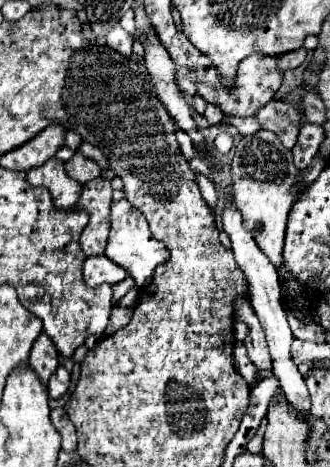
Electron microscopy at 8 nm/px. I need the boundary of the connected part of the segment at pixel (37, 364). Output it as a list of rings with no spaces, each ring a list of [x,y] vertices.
[[[45,333],[39,335],[37,341],[33,343],[33,349],[29,353],[29,365],[39,375],[43,385],[47,385],[51,373],[55,373],[55,369],[59,365],[59,353],[57,353],[53,341],[49,337],[45,337]]]

